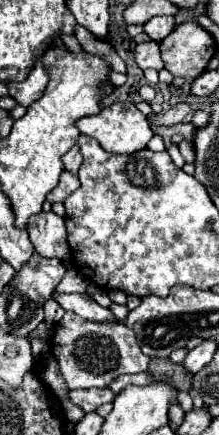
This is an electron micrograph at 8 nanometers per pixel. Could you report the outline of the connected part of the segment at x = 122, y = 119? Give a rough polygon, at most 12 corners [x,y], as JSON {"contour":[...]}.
{"contour":[[134,103],[76,121],[108,153],[136,153],[152,139]]}

